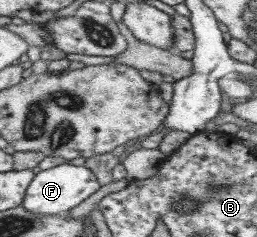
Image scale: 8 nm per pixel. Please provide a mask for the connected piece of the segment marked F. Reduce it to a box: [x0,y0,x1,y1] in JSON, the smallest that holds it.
[21,162,101,215]

